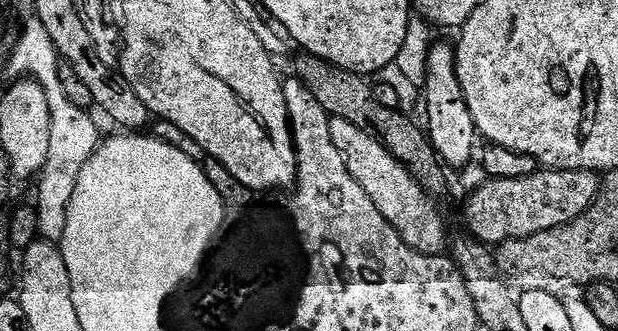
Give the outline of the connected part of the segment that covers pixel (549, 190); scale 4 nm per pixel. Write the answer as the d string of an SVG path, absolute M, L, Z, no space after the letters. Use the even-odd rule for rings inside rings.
M538 169L531 177L490 179L468 196L465 223L468 234L486 245L500 245L509 239L529 239L535 233L562 227L584 213L601 192L596 171L554 171Z

